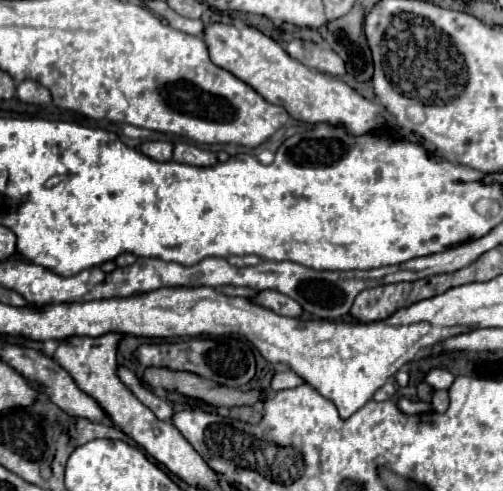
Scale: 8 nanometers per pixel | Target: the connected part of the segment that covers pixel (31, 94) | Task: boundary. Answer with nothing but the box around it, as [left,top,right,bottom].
[16,80,52,104]

